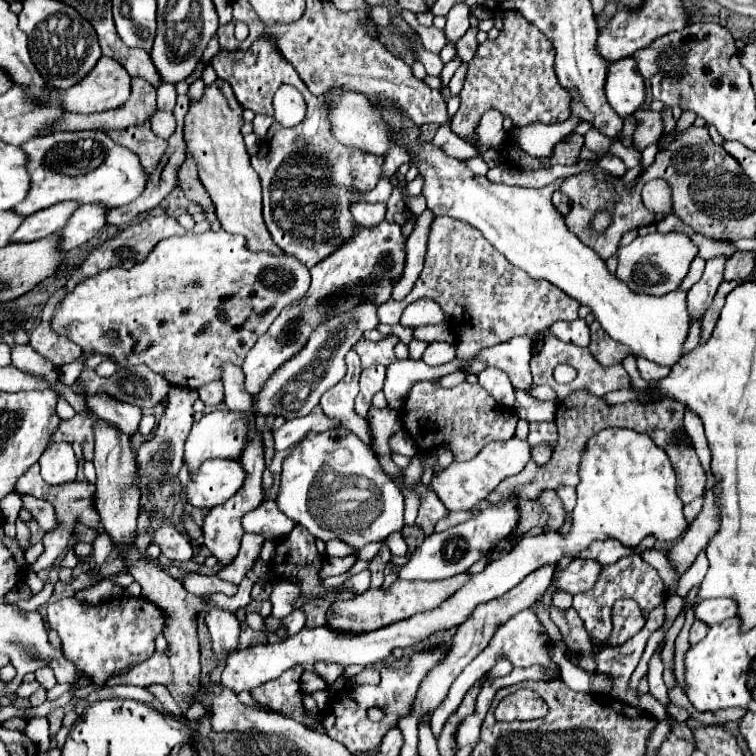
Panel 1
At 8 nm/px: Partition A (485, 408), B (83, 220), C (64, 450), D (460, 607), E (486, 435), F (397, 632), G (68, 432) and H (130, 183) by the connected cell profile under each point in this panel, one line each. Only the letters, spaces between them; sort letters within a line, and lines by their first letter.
A E
B
C
D F
G
H

